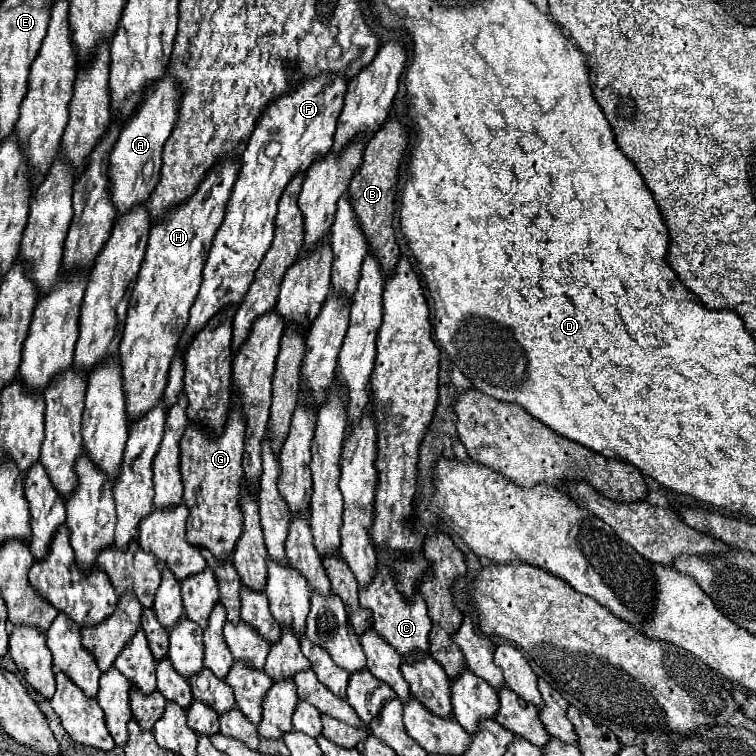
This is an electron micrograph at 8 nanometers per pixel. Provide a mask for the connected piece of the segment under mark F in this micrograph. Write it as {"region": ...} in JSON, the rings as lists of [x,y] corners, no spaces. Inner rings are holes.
{"region":[[[322,74],[316,78],[306,78],[296,86],[296,90],[284,94],[282,98],[274,100],[268,110],[260,116],[250,142],[240,158],[240,172],[238,180],[234,182],[226,216],[222,226],[216,232],[214,244],[210,248],[204,274],[202,274],[202,286],[196,296],[194,306],[190,308],[190,320],[188,326],[178,342],[176,356],[170,364],[168,374],[168,386],[164,390],[166,398],[166,410],[174,402],[178,402],[178,394],[184,390],[184,348],[194,338],[200,326],[206,324],[214,314],[218,314],[224,308],[236,308],[244,300],[252,280],[254,272],[260,266],[266,250],[272,244],[274,238],[274,218],[276,218],[276,206],[278,200],[286,188],[286,184],[296,174],[306,174],[306,170],[316,162],[318,158],[324,158],[326,152],[332,148],[336,120],[340,116],[342,104],[346,94],[346,80],[338,74]],[[270,142],[280,142],[282,150],[278,158],[270,160],[264,150]]]}

